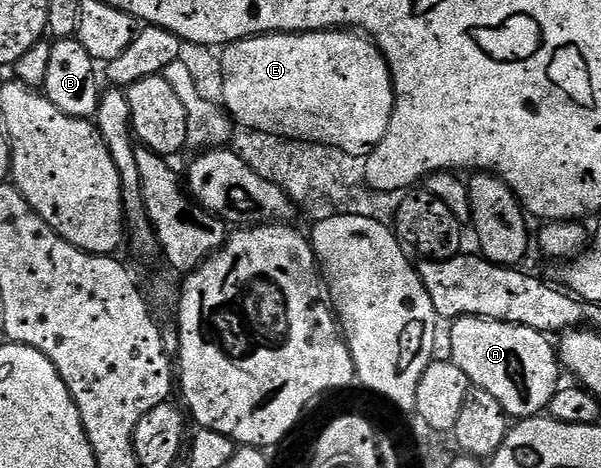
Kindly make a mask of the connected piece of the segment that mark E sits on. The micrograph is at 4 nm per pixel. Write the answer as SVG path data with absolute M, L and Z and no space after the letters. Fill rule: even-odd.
M330 30L327 32L274 32L272 36L252 36L240 40L225 48L222 58L223 66L223 98L221 104L231 117L234 125L263 131L265 134L275 134L288 140L311 142L335 146L347 154L365 156L377 147L387 134L387 126L393 117L393 76L389 73L383 54L377 49L376 43L370 37L357 30Z

